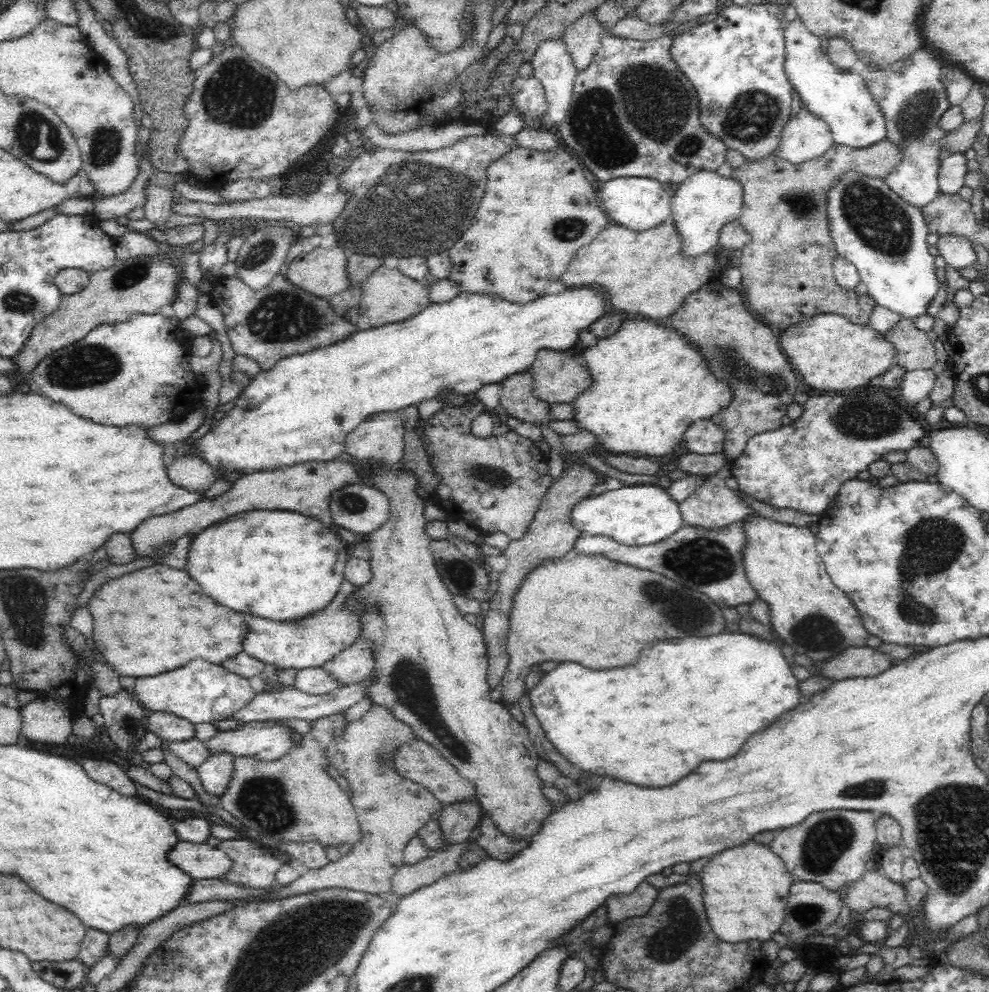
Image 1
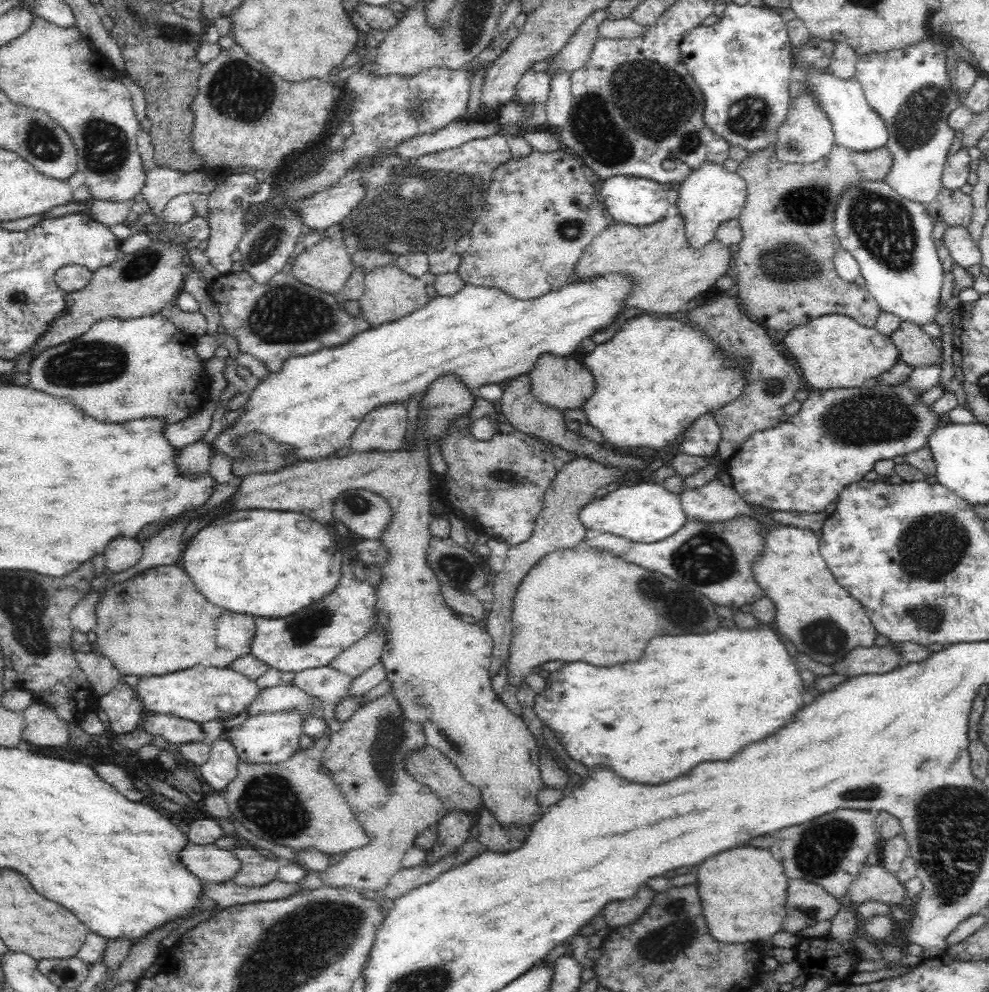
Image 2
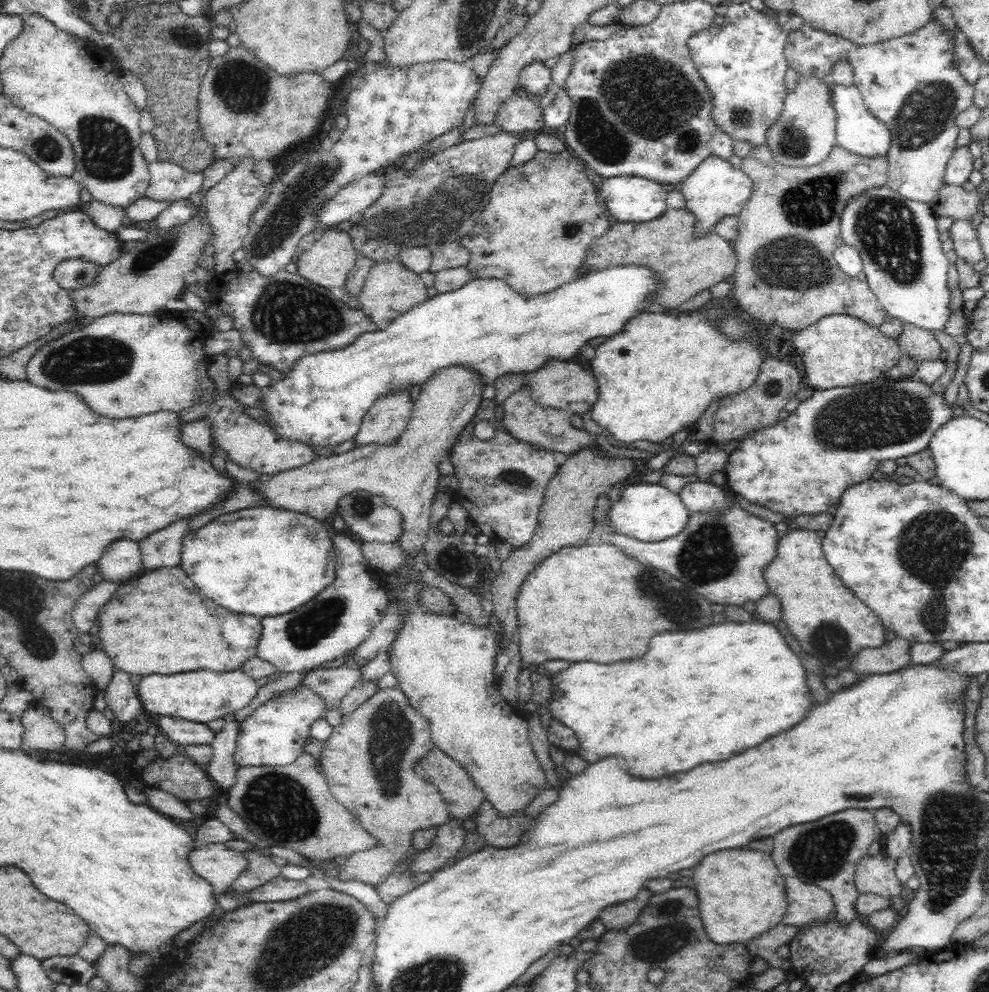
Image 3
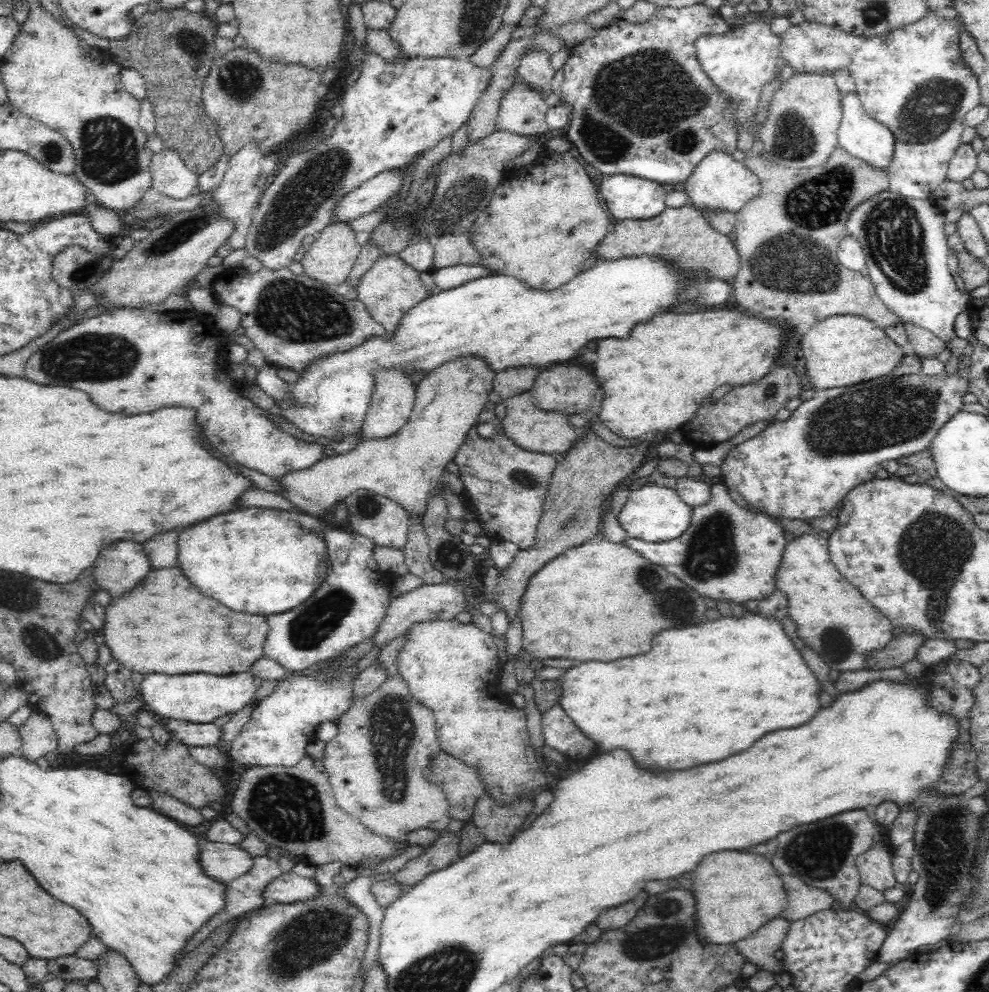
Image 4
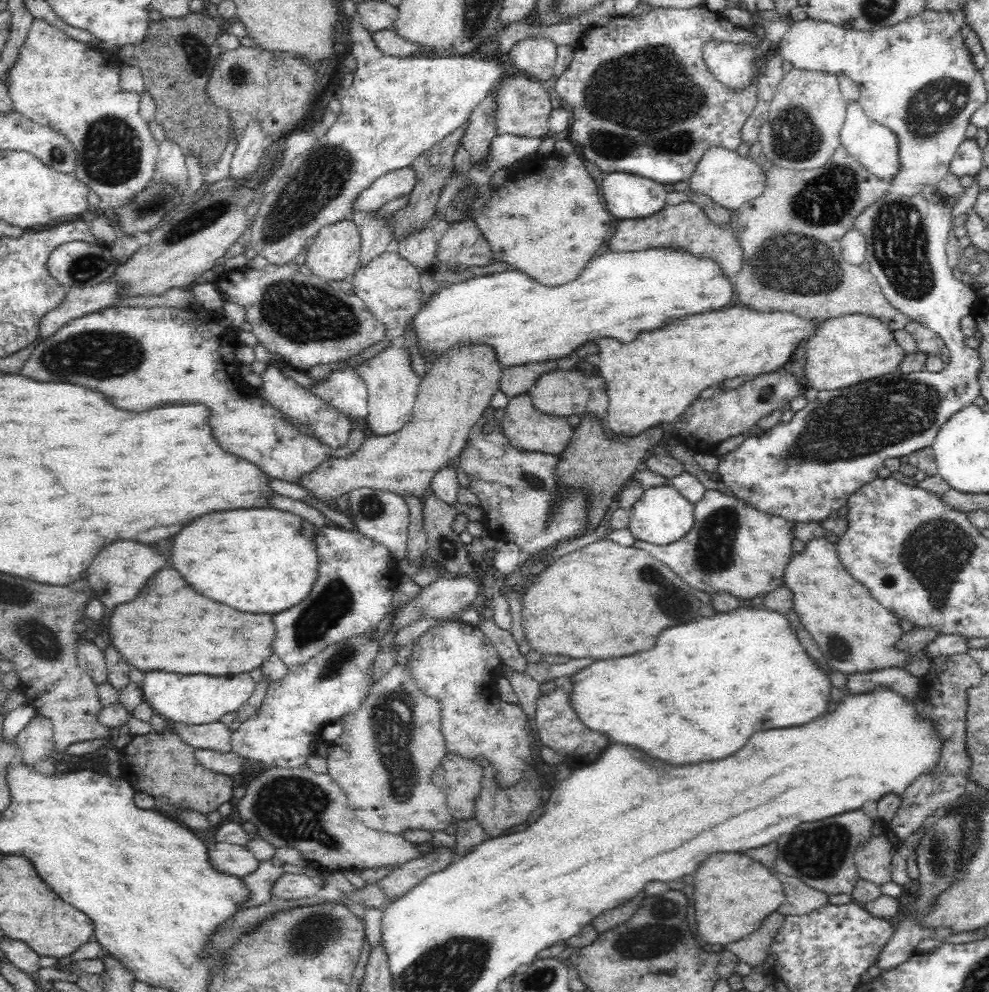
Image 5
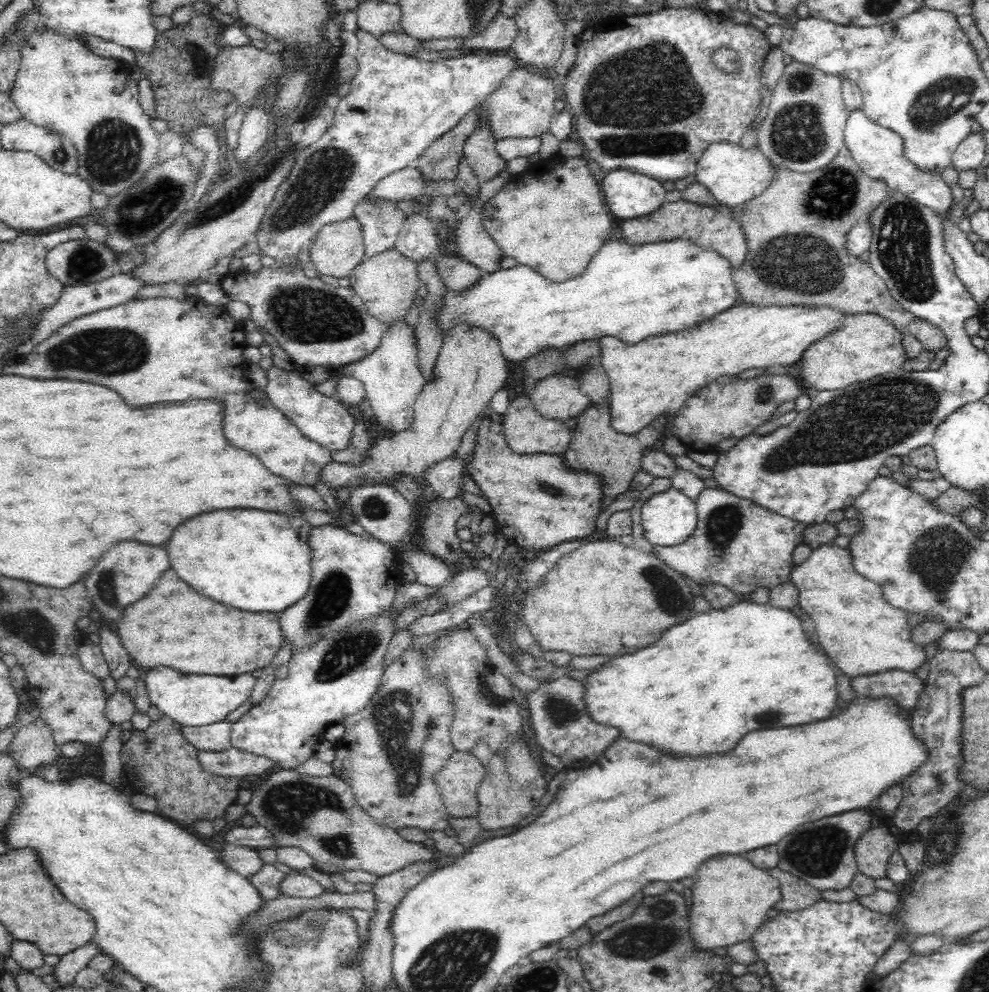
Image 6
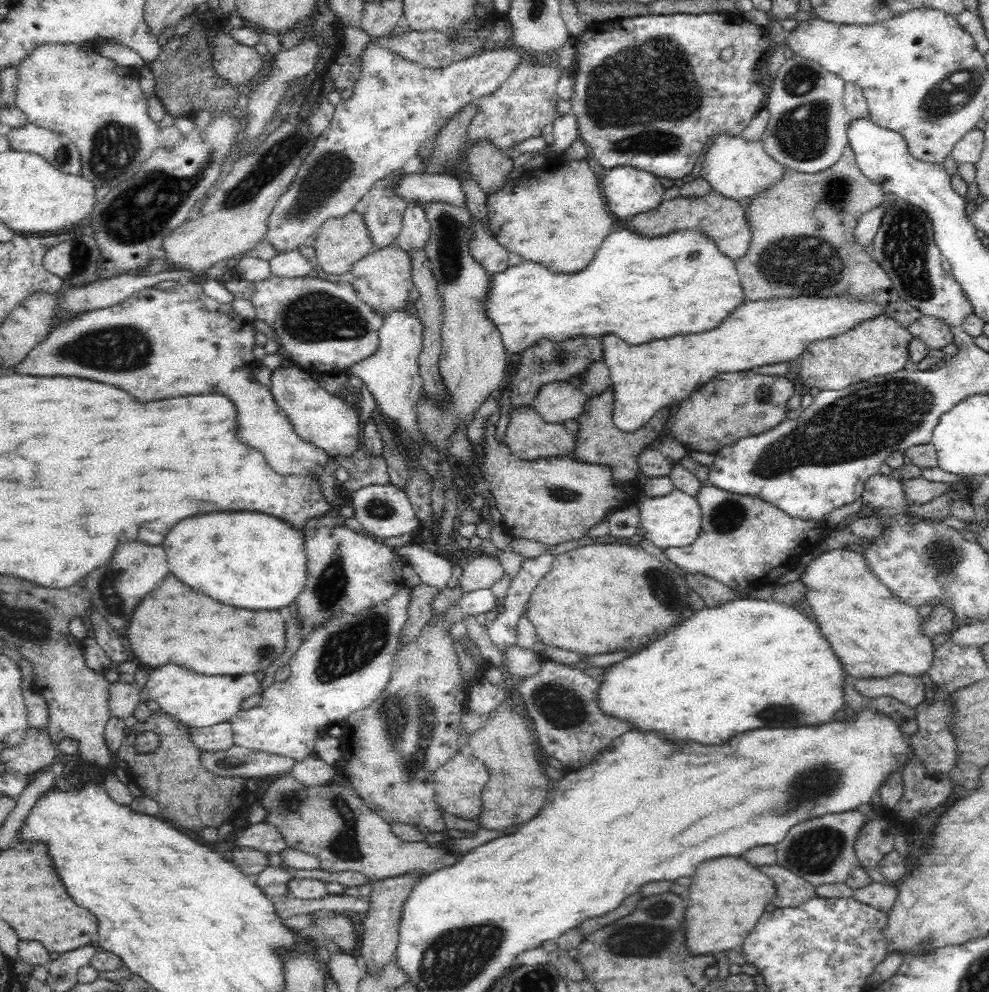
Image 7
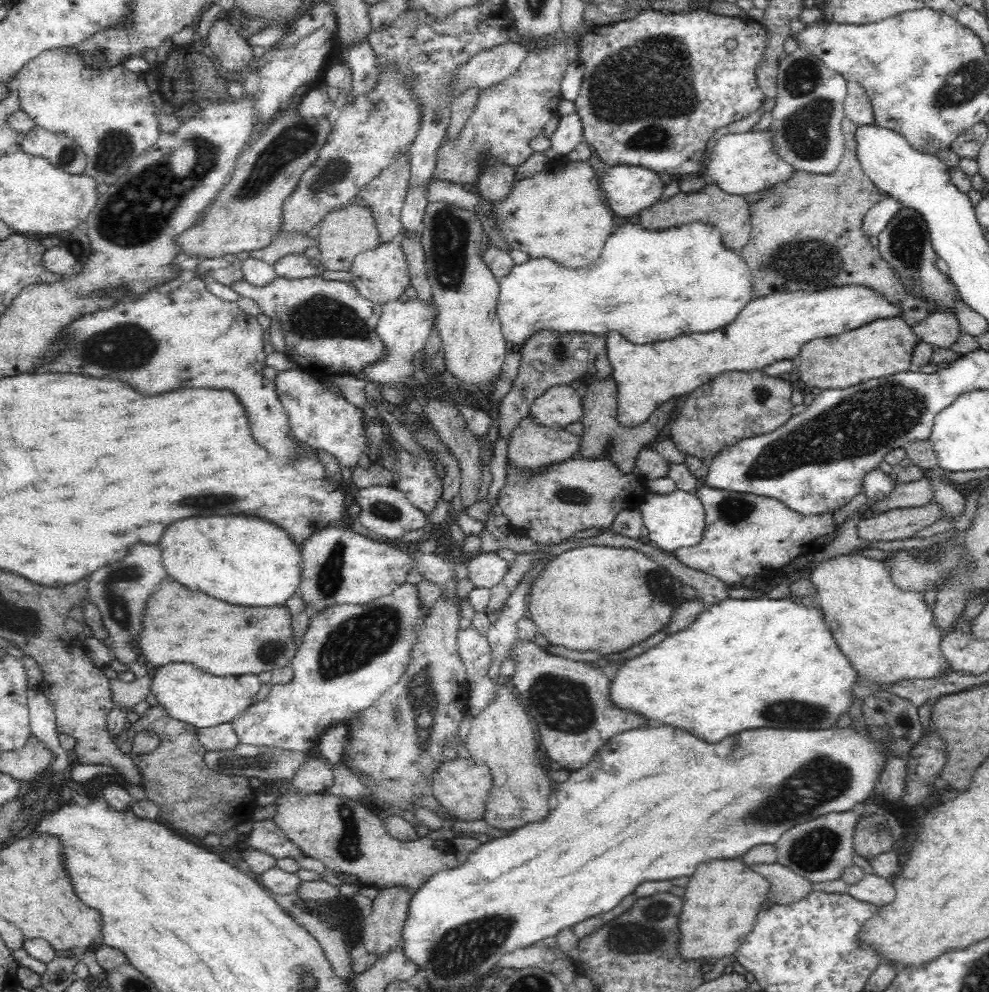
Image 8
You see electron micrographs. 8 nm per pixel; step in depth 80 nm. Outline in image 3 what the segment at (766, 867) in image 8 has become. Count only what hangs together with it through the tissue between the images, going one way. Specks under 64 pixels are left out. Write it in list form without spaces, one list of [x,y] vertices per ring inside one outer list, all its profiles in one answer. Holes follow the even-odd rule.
[[[786,878],[785,893],[787,912],[781,922],[786,926],[799,927],[835,912],[833,896],[827,890],[799,878]]]

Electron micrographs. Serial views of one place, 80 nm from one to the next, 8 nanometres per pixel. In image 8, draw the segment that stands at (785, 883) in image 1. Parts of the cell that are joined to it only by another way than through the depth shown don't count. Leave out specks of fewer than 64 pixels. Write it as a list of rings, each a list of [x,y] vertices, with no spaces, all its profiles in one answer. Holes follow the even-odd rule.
[[[712,860],[708,864],[700,864],[700,868],[690,876],[684,896],[678,956],[686,960],[704,958],[713,962],[735,954],[753,929],[762,904],[768,901],[770,889],[768,880],[752,872],[740,860]]]

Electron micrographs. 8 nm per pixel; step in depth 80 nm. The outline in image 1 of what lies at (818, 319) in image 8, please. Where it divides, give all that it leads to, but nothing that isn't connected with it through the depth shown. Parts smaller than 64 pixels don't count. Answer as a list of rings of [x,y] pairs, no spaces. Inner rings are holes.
[[[627,317],[620,323],[617,331],[609,336],[598,339],[598,342],[594,346],[590,346],[586,351],[582,352],[581,361],[589,370],[592,382],[588,386],[586,391],[580,392],[578,396],[570,405],[572,405],[572,411],[574,416],[570,418],[573,420],[574,425],[580,429],[590,431],[594,437],[596,437],[597,447],[612,455],[630,455],[632,456],[673,456],[676,450],[680,448],[680,443],[684,441],[686,429],[693,423],[699,420],[708,420],[712,416],[718,415],[723,408],[726,408],[732,400],[731,386],[724,381],[719,381],[714,378],[710,372],[708,372],[708,364],[703,354],[693,345],[690,341],[682,335],[682,333],[676,332],[676,330],[670,330],[668,326],[658,326],[658,324],[652,324],[652,319],[633,318]]]

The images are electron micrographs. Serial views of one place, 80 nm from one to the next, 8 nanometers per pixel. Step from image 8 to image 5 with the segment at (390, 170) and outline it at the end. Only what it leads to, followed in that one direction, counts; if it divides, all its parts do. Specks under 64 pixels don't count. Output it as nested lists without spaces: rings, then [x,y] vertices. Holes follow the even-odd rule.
[[[356,212],[350,219],[359,227],[361,238],[358,268],[367,265],[369,261],[392,248],[392,231],[386,225],[388,219],[375,220],[374,213],[365,214],[364,212]]]

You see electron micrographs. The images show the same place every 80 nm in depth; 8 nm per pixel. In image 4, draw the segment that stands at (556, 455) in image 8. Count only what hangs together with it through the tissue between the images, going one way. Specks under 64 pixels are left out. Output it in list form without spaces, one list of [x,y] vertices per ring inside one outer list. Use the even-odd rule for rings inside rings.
[[[529,390],[506,399],[503,404],[505,405],[505,416],[501,421],[504,432],[524,450],[548,455],[554,452],[566,454],[576,440],[579,440],[578,429],[568,421],[567,415],[558,411],[541,410],[533,403]]]

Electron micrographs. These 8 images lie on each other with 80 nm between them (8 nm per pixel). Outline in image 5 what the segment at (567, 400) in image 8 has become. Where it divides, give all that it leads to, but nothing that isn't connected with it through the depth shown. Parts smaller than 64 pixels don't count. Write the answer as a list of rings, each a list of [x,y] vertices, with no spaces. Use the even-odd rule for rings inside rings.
[[[554,370],[538,377],[529,390],[533,405],[544,415],[562,417],[586,412],[591,390],[584,384],[586,375],[581,370]]]

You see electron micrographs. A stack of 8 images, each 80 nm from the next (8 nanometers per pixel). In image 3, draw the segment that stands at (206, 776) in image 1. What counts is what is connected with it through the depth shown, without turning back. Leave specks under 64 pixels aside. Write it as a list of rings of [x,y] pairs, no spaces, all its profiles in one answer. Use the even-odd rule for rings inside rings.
[[[229,718],[210,744],[212,758],[211,762],[205,766],[207,775],[215,781],[216,787],[225,789],[236,782],[236,736],[238,736],[238,723]]]

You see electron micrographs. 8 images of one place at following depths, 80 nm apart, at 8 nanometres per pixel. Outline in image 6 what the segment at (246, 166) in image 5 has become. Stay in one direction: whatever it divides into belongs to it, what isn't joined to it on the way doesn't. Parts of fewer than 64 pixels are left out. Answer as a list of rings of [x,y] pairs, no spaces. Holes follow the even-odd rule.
[[[252,108],[248,114],[245,114],[241,129],[239,131],[238,147],[235,149],[233,163],[243,163],[256,156],[260,148],[268,140],[271,131],[270,115],[266,108]]]

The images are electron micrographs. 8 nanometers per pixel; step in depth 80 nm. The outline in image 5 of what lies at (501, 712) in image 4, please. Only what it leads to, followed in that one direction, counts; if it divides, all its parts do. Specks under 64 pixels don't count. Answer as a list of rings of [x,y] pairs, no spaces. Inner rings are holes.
[[[461,621],[440,622],[414,640],[406,664],[410,665],[411,675],[418,688],[442,706],[441,732],[447,752],[476,762],[489,760],[500,786],[511,786],[520,781],[524,769],[532,764],[527,716],[518,705],[508,704],[499,698],[497,682],[501,678],[501,658],[492,641],[480,632],[480,628]]]

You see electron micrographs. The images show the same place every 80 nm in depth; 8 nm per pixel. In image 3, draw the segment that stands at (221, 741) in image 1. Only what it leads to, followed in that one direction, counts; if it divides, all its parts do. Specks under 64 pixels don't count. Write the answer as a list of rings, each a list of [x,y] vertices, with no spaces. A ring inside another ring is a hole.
[[[298,686],[292,694],[282,694],[280,700],[269,700],[249,717],[238,723],[235,763],[239,766],[286,766],[303,754],[302,746],[309,737],[308,728],[314,720],[326,716],[326,704],[322,698],[304,686]]]

